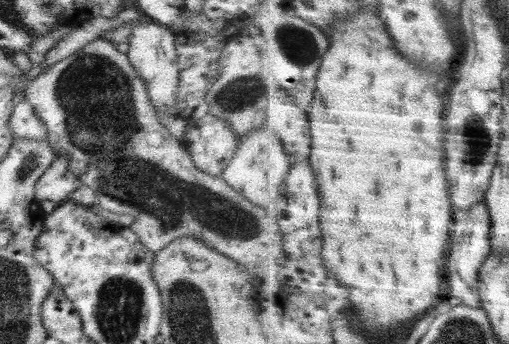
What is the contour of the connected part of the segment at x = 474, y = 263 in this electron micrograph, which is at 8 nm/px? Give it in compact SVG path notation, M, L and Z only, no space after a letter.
M486 199L471 209L459 209L455 214L455 234L445 268L449 273L450 296L460 297L462 303L471 307L484 307L480 294L480 274L483 264L492 253L493 224Z

